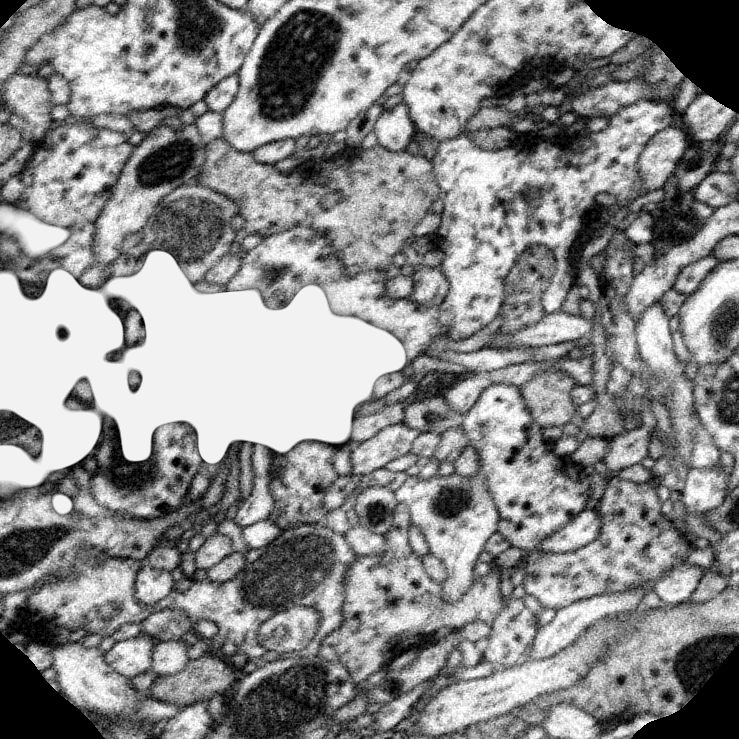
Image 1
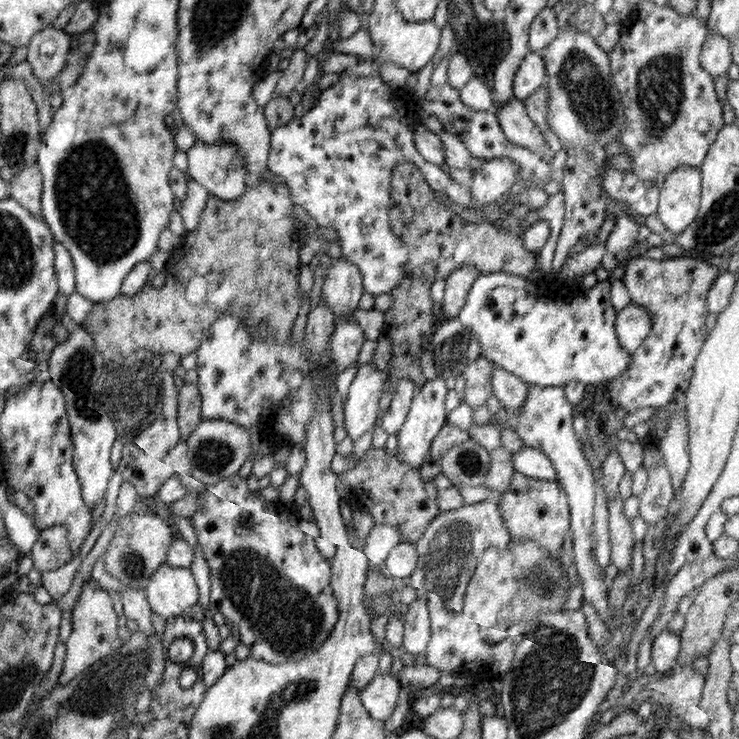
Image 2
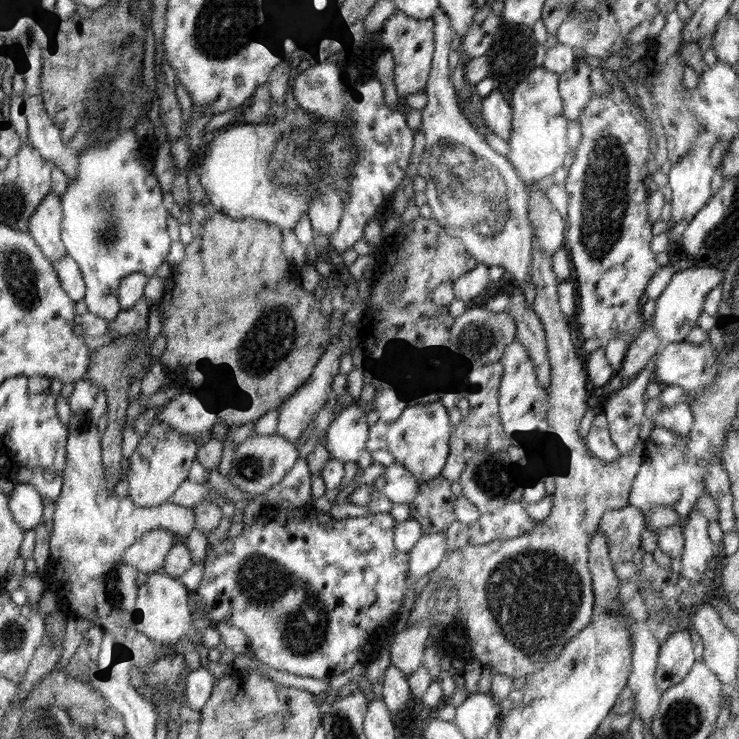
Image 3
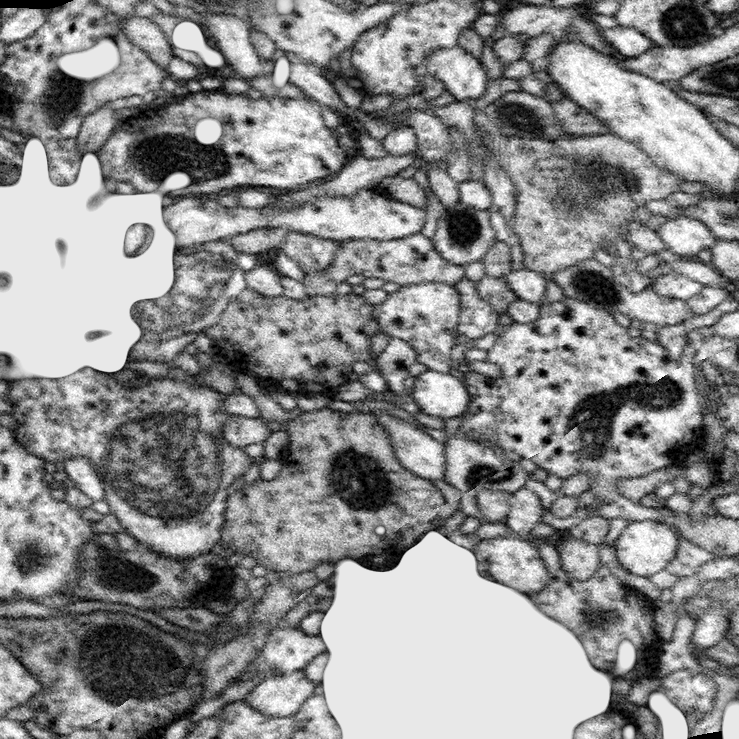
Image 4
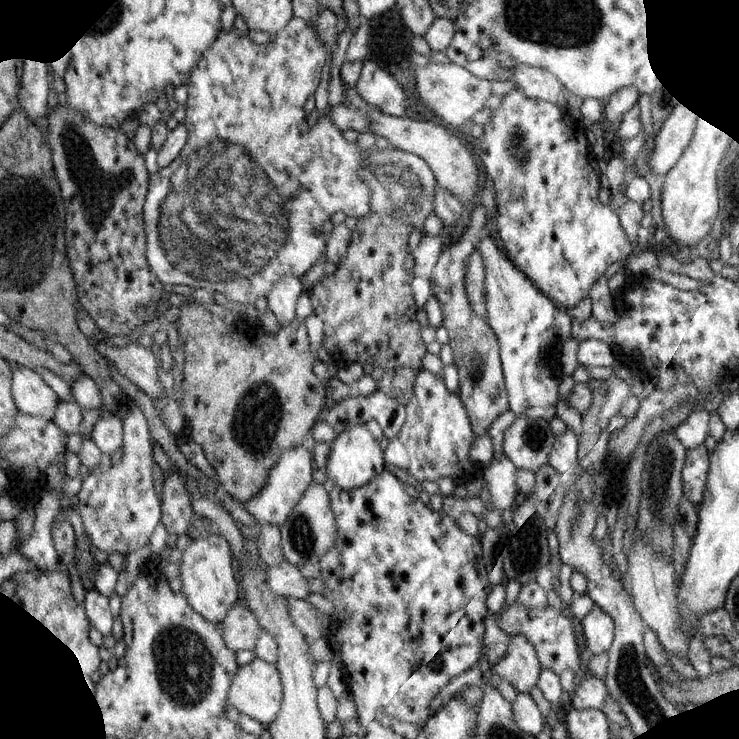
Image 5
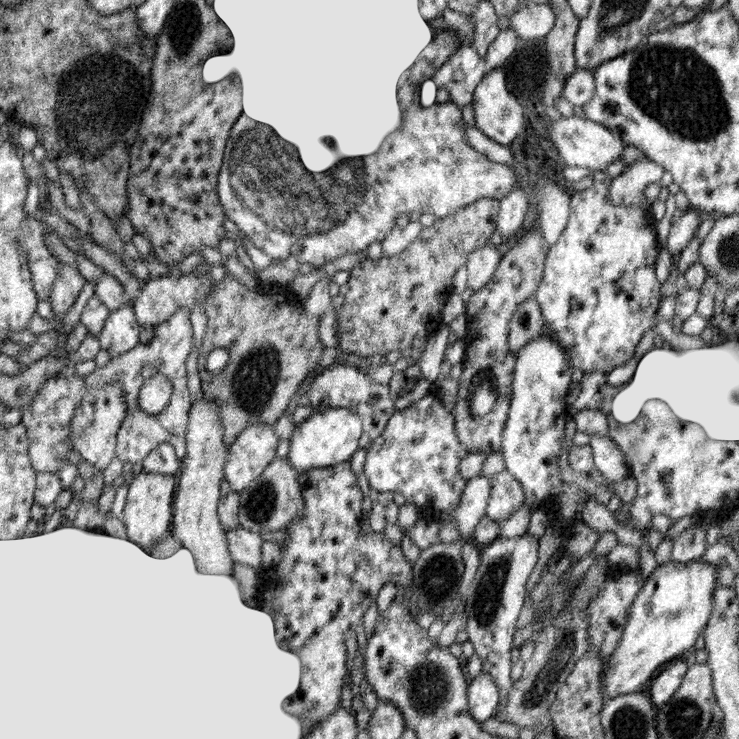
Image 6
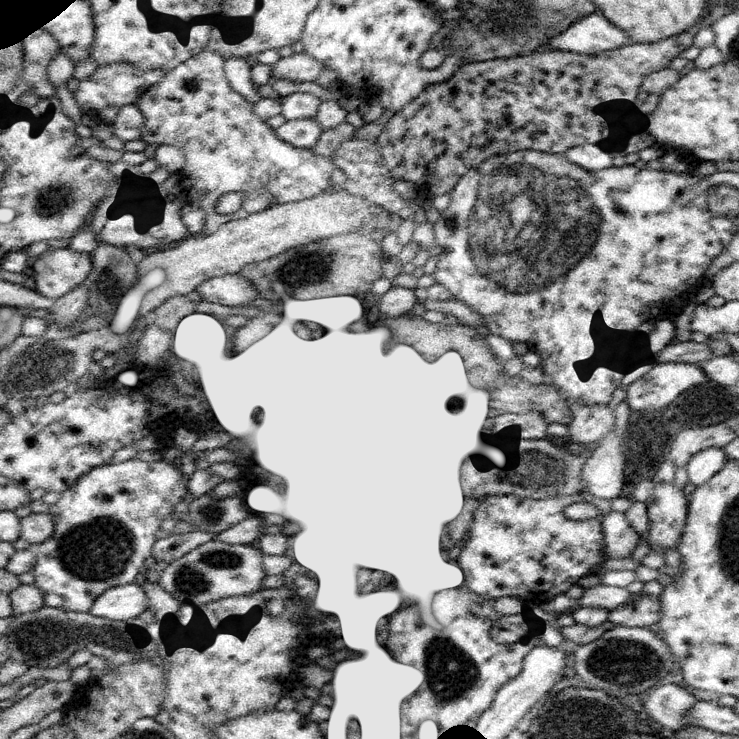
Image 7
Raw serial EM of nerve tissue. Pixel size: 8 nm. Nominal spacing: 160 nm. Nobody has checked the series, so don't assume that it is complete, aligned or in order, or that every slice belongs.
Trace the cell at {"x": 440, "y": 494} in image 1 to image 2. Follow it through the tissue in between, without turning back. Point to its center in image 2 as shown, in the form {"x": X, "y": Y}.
{"x": 545, "y": 423}

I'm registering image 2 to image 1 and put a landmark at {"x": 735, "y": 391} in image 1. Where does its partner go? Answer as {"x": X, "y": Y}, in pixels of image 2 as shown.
{"x": 638, "y": 125}

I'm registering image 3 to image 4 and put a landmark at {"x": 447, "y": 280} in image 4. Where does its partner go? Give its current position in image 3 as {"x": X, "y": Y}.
{"x": 454, "y": 463}

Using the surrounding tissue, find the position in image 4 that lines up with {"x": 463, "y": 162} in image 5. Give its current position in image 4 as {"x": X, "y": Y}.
{"x": 181, "y": 217}

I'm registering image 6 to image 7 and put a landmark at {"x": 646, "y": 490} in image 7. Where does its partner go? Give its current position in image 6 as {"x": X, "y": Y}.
{"x": 590, "y": 163}

